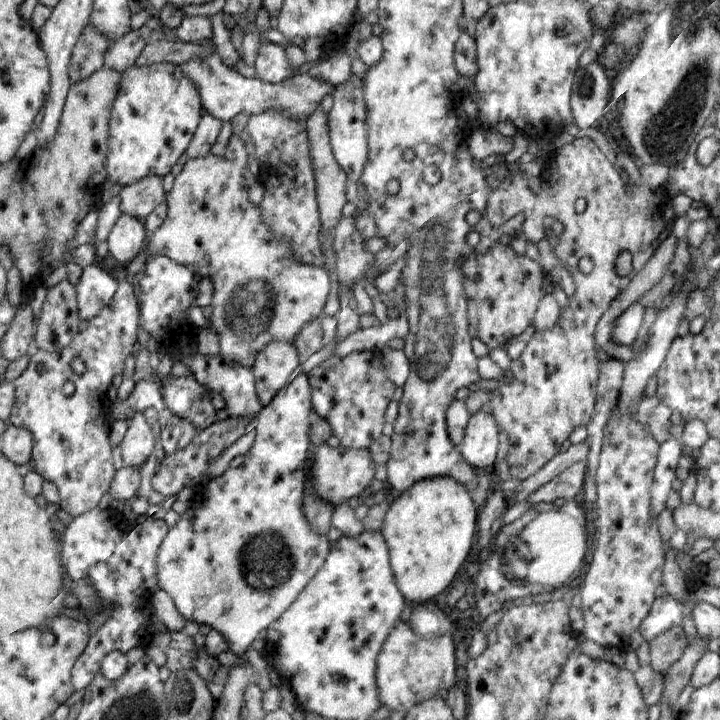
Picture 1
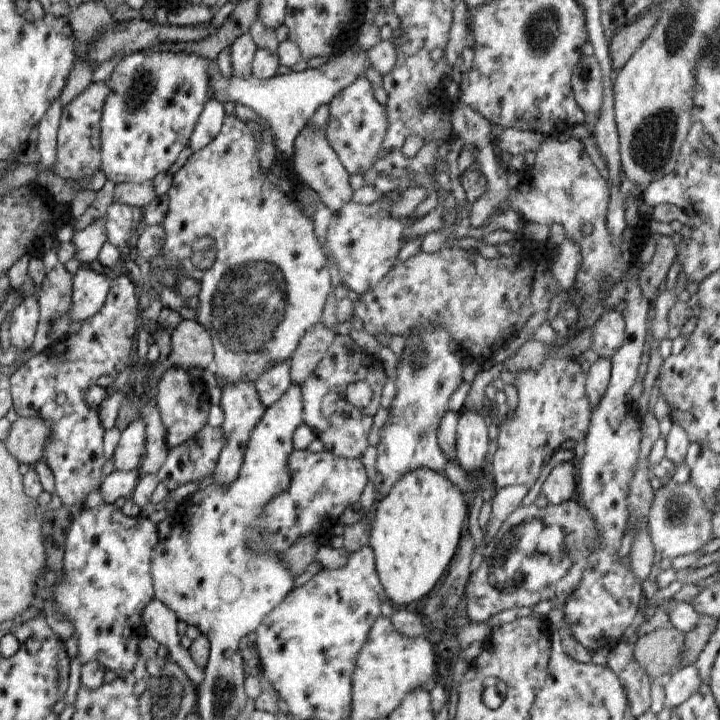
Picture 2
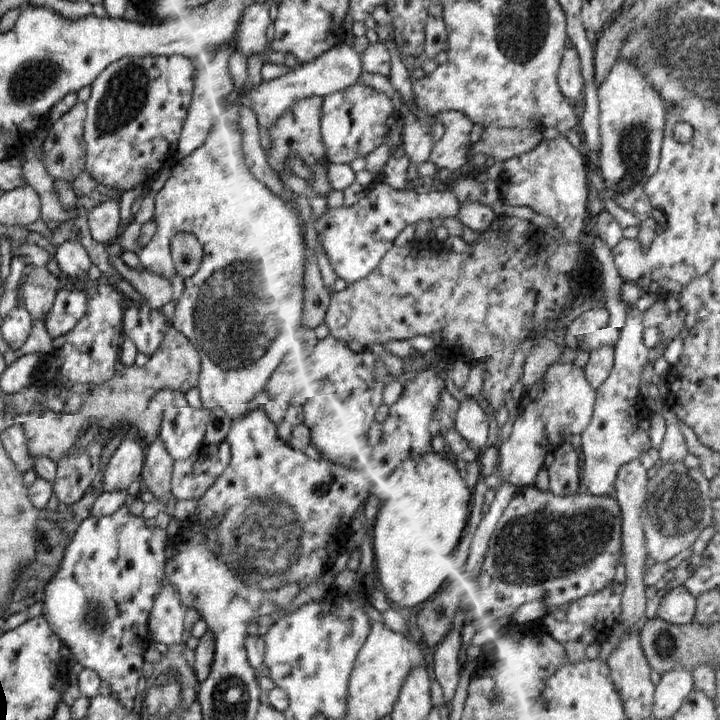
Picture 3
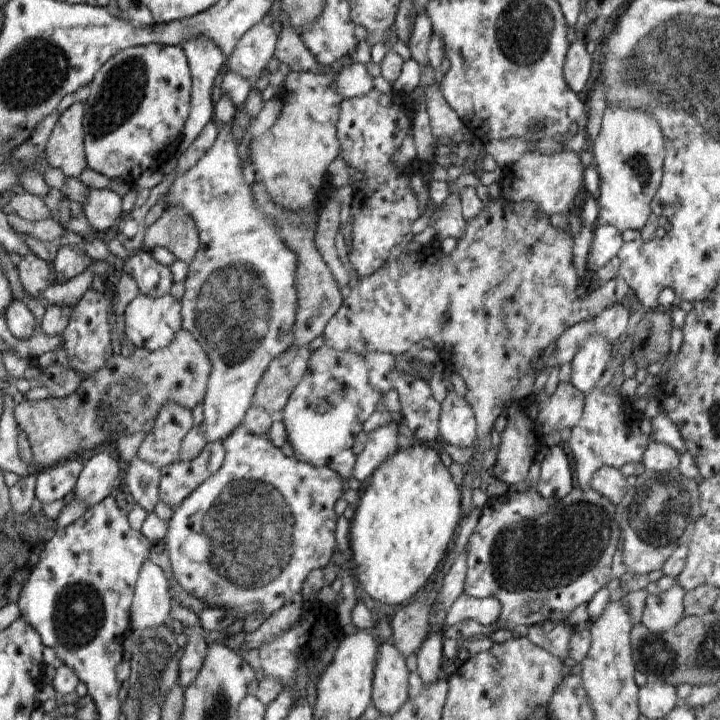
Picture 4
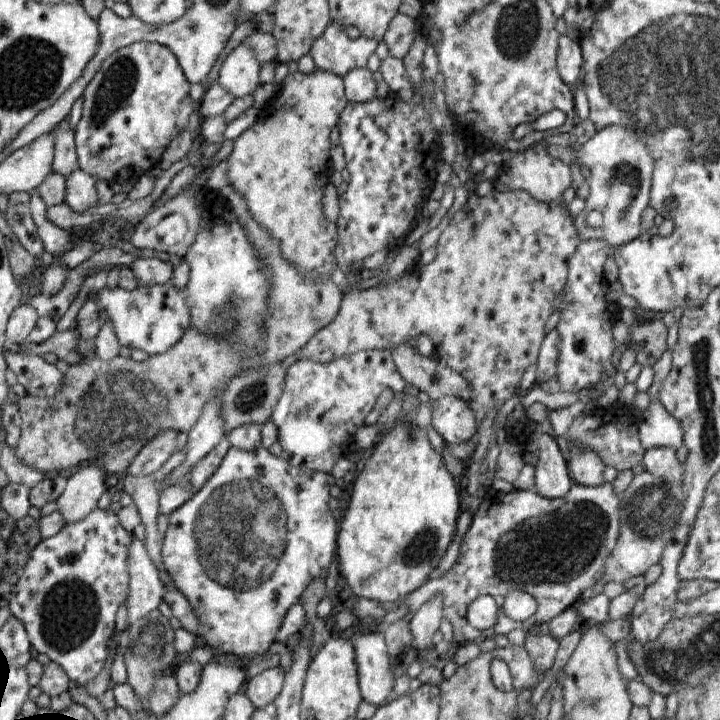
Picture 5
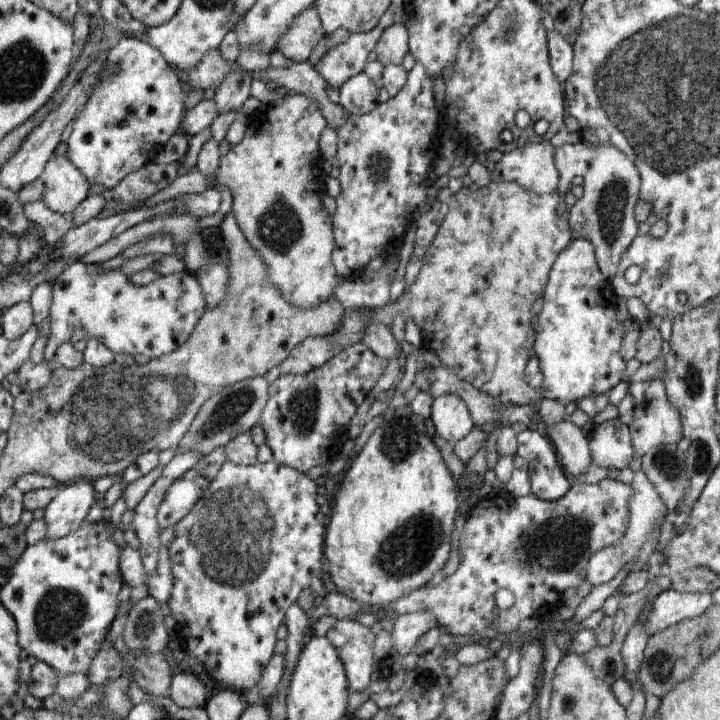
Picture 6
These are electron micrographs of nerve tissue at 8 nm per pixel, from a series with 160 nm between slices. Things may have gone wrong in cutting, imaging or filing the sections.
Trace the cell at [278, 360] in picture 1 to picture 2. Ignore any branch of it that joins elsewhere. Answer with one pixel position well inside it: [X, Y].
[275, 382]

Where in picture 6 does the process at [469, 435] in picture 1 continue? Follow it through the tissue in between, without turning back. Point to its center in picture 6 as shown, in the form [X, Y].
[450, 416]

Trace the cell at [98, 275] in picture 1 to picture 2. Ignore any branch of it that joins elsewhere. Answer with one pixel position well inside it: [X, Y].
[89, 292]

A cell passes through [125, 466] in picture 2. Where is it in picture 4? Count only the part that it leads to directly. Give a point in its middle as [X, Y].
[99, 474]

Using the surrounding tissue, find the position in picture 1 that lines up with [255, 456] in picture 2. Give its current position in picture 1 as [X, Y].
[262, 450]

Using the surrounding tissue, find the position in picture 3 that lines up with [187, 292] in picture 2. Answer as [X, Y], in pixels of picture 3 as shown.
[181, 298]

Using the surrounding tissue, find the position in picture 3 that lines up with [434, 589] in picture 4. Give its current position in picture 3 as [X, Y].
[445, 592]

